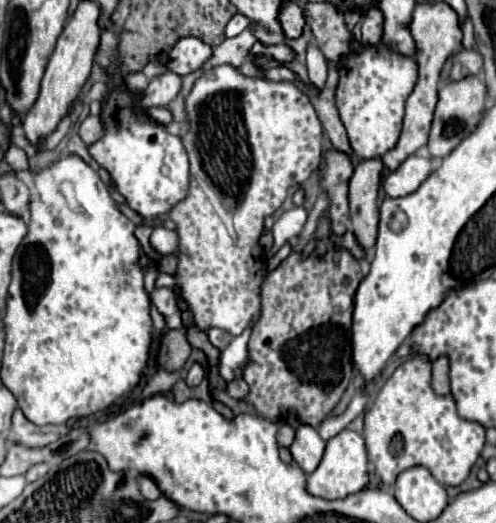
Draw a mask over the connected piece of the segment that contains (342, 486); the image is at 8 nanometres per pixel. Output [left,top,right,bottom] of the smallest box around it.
[306,428,368,500]

